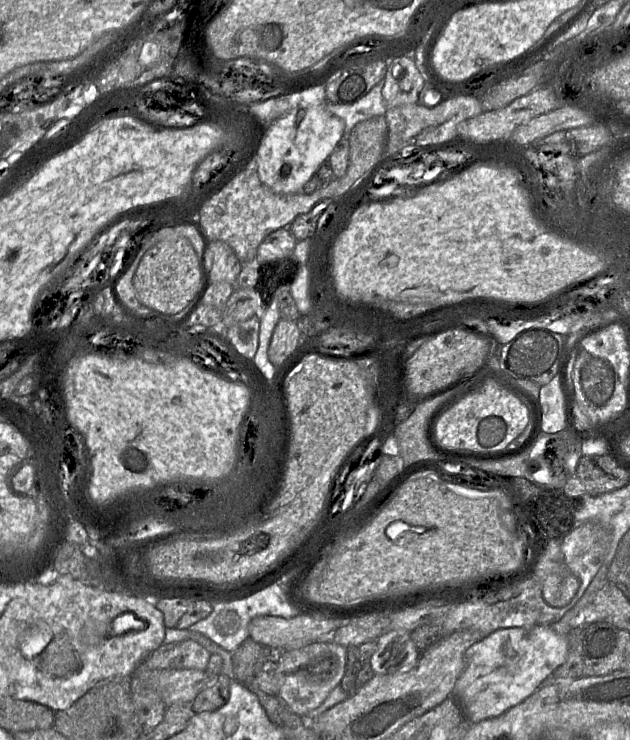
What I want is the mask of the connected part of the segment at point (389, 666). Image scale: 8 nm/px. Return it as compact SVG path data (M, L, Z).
M392 630L377 639L376 650L369 662L375 674L397 674L413 668L420 655L410 632Z

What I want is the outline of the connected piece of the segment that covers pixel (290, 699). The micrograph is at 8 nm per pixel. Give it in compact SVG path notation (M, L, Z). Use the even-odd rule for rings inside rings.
M319 639L297 649L288 649L275 655L278 672L279 699L293 713L305 716L320 706L342 680L347 661L346 647L330 639Z

